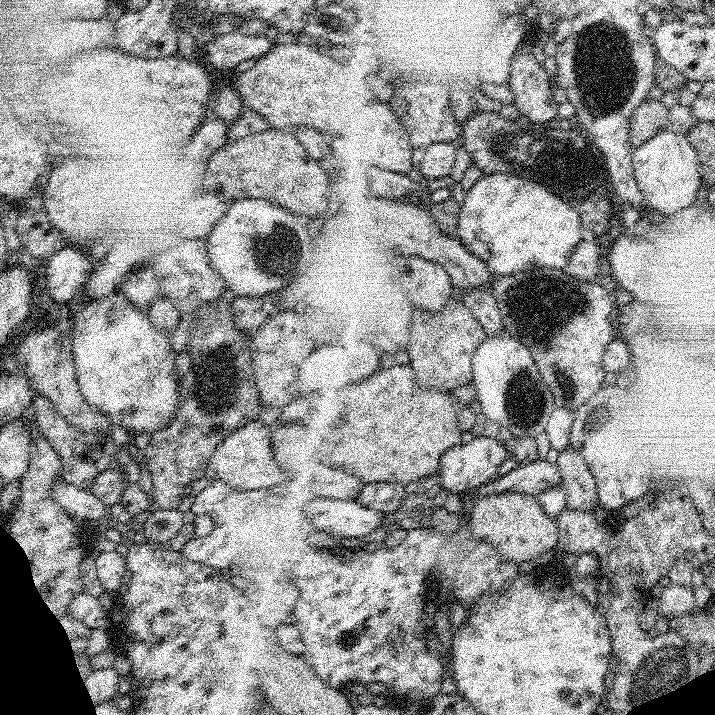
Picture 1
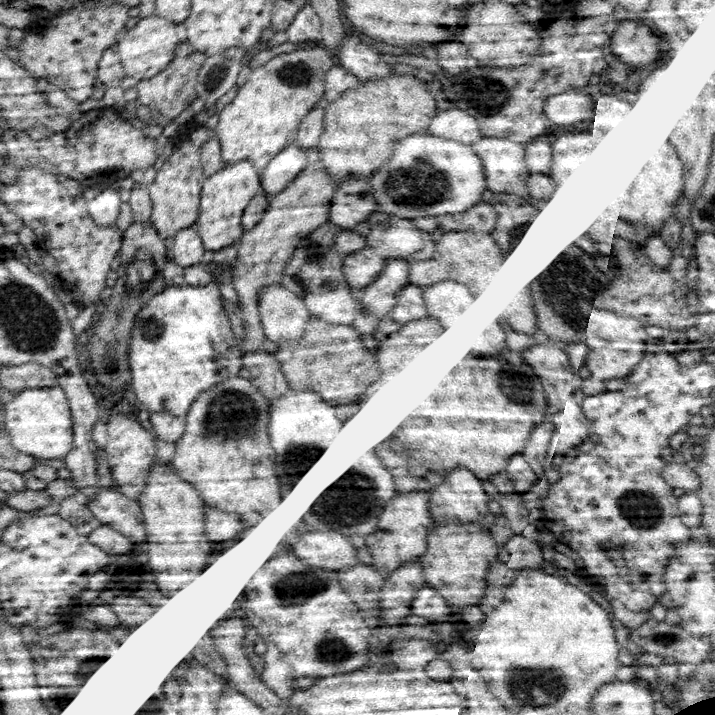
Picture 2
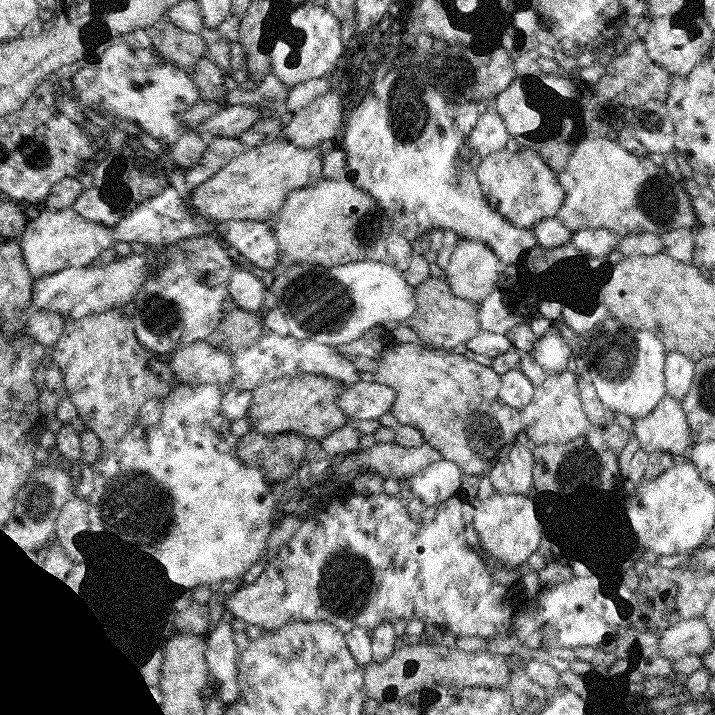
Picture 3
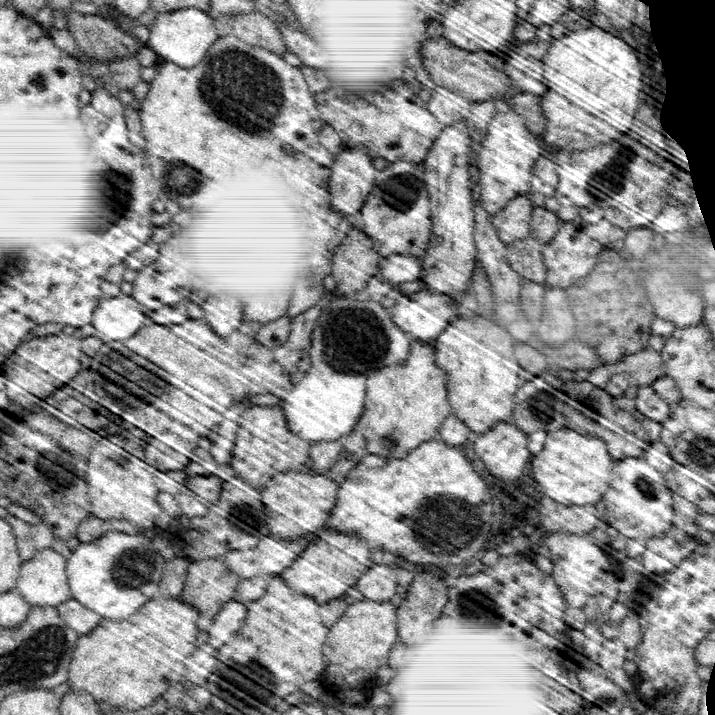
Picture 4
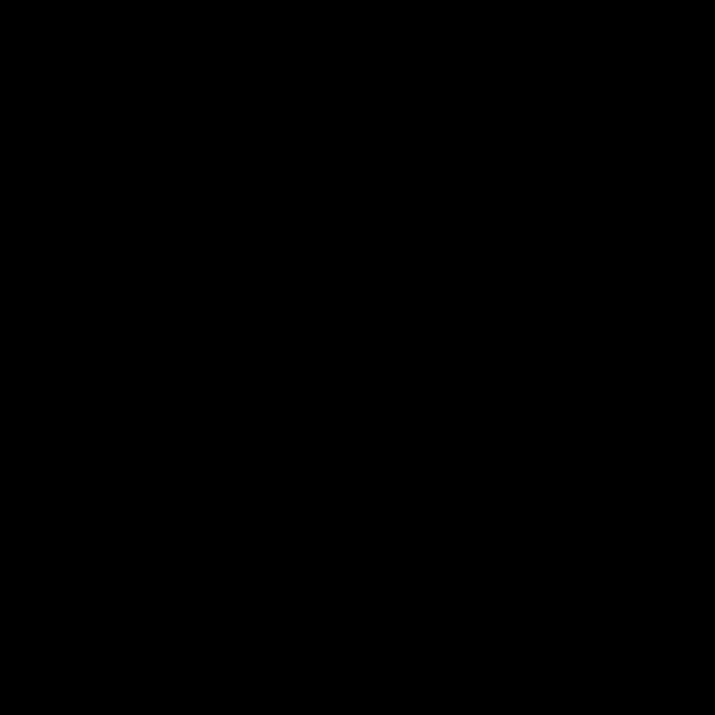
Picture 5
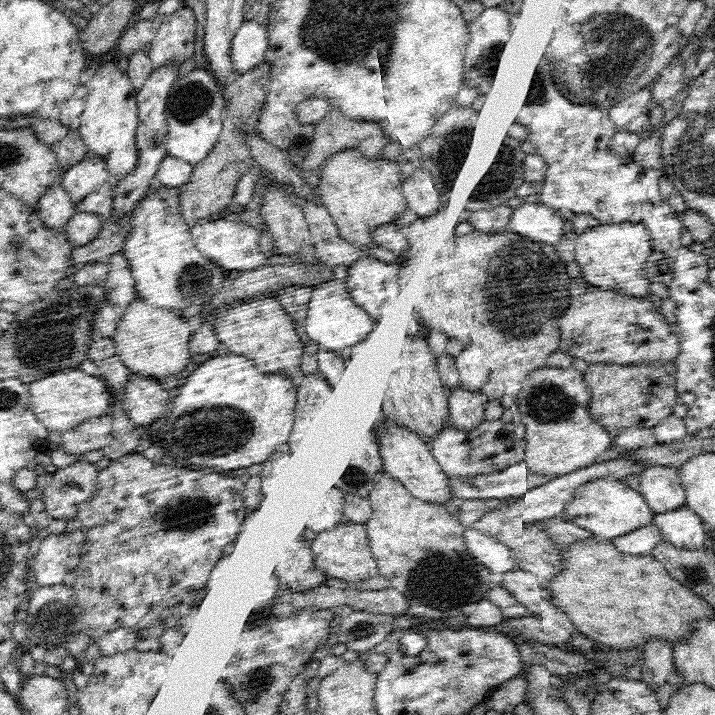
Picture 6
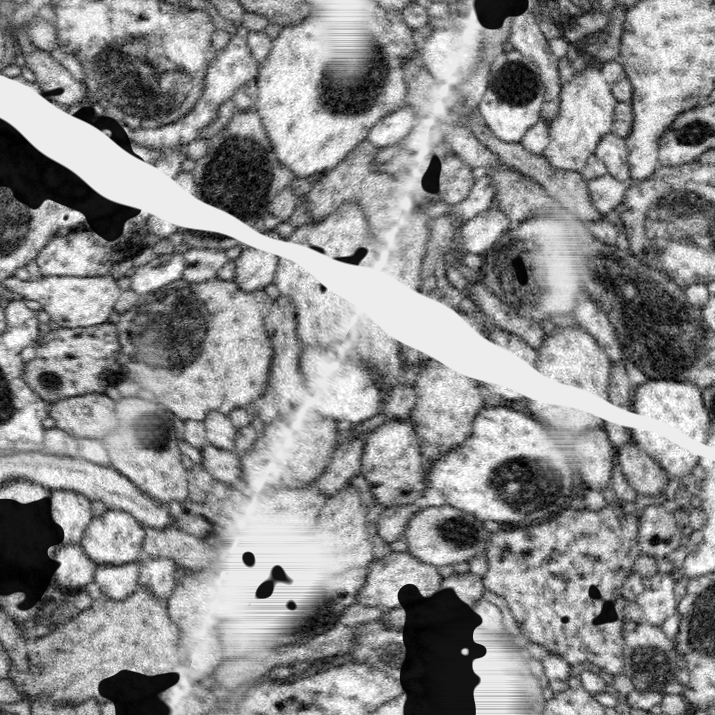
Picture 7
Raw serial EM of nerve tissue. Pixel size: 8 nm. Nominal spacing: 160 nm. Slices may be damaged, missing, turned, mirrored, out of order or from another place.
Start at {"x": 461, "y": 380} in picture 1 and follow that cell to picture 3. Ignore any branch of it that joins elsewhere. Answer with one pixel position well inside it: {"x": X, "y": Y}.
{"x": 446, "y": 319}

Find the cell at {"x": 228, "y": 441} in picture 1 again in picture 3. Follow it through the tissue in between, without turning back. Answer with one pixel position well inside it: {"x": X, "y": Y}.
{"x": 514, "y": 527}

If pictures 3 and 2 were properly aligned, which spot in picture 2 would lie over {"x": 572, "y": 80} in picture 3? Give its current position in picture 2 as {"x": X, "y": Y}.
{"x": 164, "y": 151}

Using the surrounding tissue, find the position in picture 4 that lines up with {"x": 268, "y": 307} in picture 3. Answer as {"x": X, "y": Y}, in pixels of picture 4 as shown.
{"x": 366, "y": 285}

